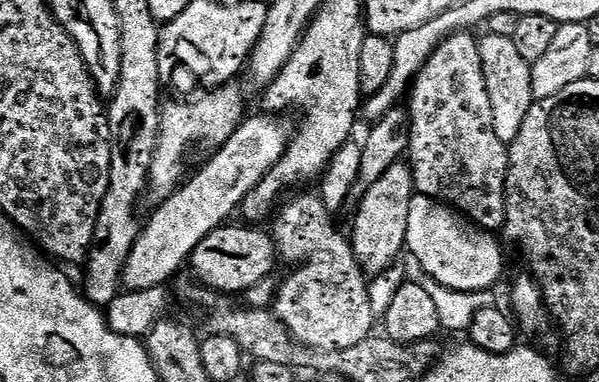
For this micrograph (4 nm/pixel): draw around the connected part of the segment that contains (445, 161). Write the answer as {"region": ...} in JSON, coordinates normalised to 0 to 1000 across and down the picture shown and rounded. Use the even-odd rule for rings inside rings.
{"region":[[[786,81],[753,89],[686,215],[676,264],[684,306],[679,401],[694,497],[705,513],[753,539],[803,599],[833,605],[843,573],[850,390],[830,364],[823,270],[816,270],[793,92]]]}

